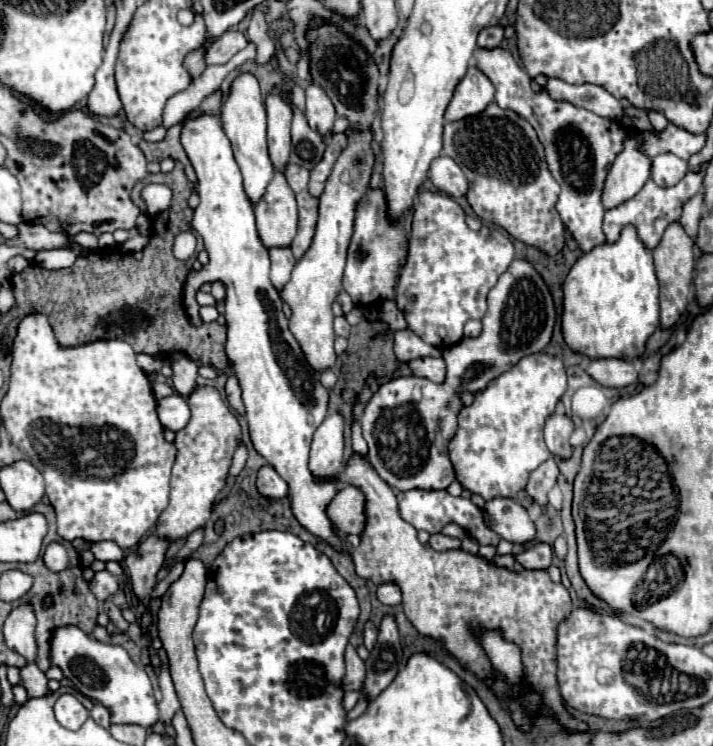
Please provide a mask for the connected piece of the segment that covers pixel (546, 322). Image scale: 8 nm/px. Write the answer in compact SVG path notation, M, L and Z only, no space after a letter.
M515 259L509 269L499 277L497 285L489 291L489 309L482 319L482 331L475 339L461 339L455 347L445 349L447 375L443 383L431 383L423 377L397 377L383 383L373 397L369 399L365 413L361 417L363 437L369 445L367 457L379 477L389 483L395 491L423 489L423 491L439 491L447 489L455 481L455 469L449 459L447 445L457 431L457 415L461 411L461 393L463 389L469 393L479 393L487 387L487 383L499 377L503 371L511 369L521 357L543 351L549 345L553 325L555 325L555 307L551 293L541 279L541 275L533 269L533 265L525 259Z

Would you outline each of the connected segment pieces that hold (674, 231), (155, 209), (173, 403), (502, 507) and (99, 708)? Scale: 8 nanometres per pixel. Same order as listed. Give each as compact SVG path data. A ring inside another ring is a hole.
M673 223L667 227L661 243L653 251L655 259L655 273L661 285L661 329L671 329L681 313L685 311L689 303L689 293L693 287L693 273L695 273L695 243L691 237L683 231L681 223Z
M157 183L147 185L147 187L143 189L143 199L145 199L145 203L147 203L147 213L145 213L145 217L147 217L149 221L153 221L155 215L159 215L161 211L165 211L165 209L169 207L169 203L171 203L171 187L167 187L167 185L157 185Z
M173 393L157 403L157 415L165 429L179 431L189 423L189 405L187 399L179 393Z
M491 499L483 507L485 517L487 513L493 517L493 531L499 533L509 543L529 543L535 537L535 523L529 519L525 507L521 507L515 499Z
M97 703L95 709L91 711L91 717L93 717L103 729L109 729L109 725L111 725L111 723L109 723L109 711L107 711L103 705Z

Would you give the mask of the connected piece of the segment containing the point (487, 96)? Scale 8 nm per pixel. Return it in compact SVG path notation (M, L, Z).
M475 67L467 69L467 75L455 87L453 99L445 111L447 121L459 121L469 115L481 113L493 101L493 83Z

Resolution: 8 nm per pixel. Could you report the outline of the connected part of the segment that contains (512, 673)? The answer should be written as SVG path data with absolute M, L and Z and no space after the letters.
M485 631L479 637L483 649L487 651L493 667L507 677L511 685L519 685L523 679L523 663L521 663L521 651L515 643L509 643L501 637L499 631Z

